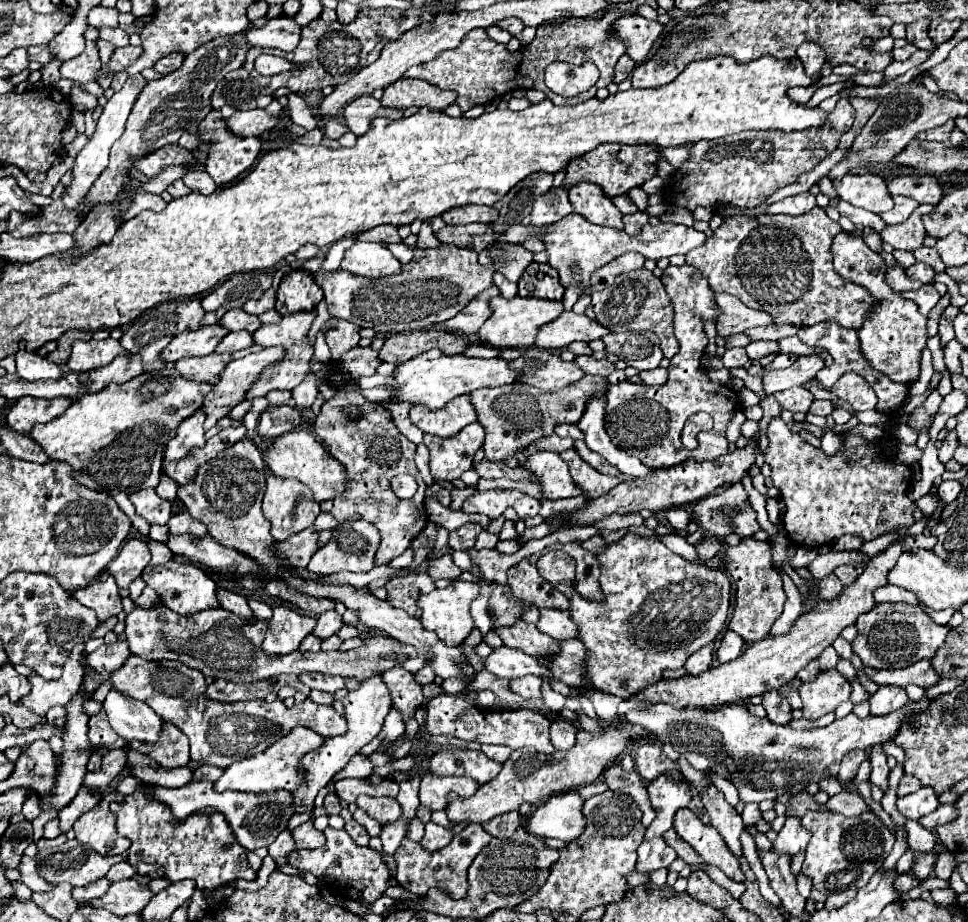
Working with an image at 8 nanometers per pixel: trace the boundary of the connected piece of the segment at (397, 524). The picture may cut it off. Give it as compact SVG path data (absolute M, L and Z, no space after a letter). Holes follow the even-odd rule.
M362 346L352 348L340 358L340 366L330 364L330 374L326 382L336 388L336 394L322 406L322 414L316 418L316 434L322 444L328 446L328 452L346 468L346 490L342 496L334 498L332 516L336 520L346 520L352 514L358 514L362 520L374 524L380 530L382 544L376 554L376 564L388 564L392 558L400 556L410 542L424 530L428 516L424 510L424 490L426 484L414 464L416 444L402 436L392 422L390 412L384 406L374 406L372 402L362 404L362 420L338 420L338 412L348 404L358 404L362 394L358 392L358 380L362 376L372 376L380 366L378 352ZM346 388L352 390L346 390ZM396 474L412 474L418 482L418 492L410 500L400 500L390 490L390 478Z

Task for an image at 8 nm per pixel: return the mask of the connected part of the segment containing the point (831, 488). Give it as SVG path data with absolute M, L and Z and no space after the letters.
M780 414L770 420L768 438L770 438L770 446L768 446L768 454L766 454L766 464L772 466L772 482L780 490L780 496L786 504L784 526L788 530L790 540L796 546L818 548L844 534L858 536L864 542L868 542L882 534L896 530L898 526L914 524L912 512L916 506L908 498L912 470L910 470L910 466L890 460L888 454L892 452L894 440L884 428L858 424L854 430L844 434L846 448L842 452L838 452L836 456L826 456L820 448L814 448L812 444L798 444L798 432L790 430L786 426L786 422L780 420Z

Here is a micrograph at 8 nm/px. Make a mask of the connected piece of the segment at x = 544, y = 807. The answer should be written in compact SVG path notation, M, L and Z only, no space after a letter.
M576 790L556 794L532 812L528 820L528 832L538 838L558 838L562 842L572 842L586 828L582 806L584 798Z

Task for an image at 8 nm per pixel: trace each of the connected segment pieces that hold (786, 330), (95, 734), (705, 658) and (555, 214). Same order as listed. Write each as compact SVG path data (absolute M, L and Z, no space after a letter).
M768 324L768 326L756 326L756 328L750 328L746 330L744 334L750 338L750 342L756 342L756 340L782 340L786 336L794 336L798 328L794 326L778 326L778 324Z
M104 710L92 716L88 738L90 738L92 748L114 750L114 748L120 748L120 746L126 744L122 738L118 738L118 734L114 734L114 730L110 730L110 724L108 724L108 718L106 718Z
M710 642L710 644L706 644L702 650L694 652L694 654L686 660L686 670L688 670L690 674L694 674L694 676L706 672L706 670L710 668L710 664L712 664L712 654L714 654L714 642Z
M552 188L550 192L538 196L534 200L532 208L532 224L534 226L544 226L550 222L558 222L564 216L572 212L572 204L568 200L568 190L566 188Z

